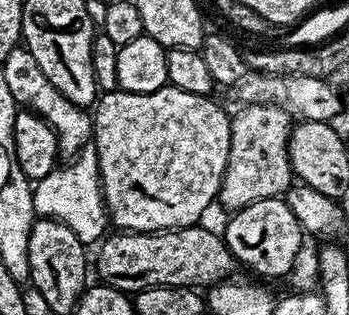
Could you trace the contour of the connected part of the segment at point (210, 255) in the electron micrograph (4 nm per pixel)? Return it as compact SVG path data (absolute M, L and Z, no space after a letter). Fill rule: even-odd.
M195 224L157 234L111 233L103 237L97 247L98 274L102 277L99 279L105 285L127 292L147 290L149 286L213 288L233 275L230 273L236 269L236 263L234 254L226 246L225 237L204 227Z

